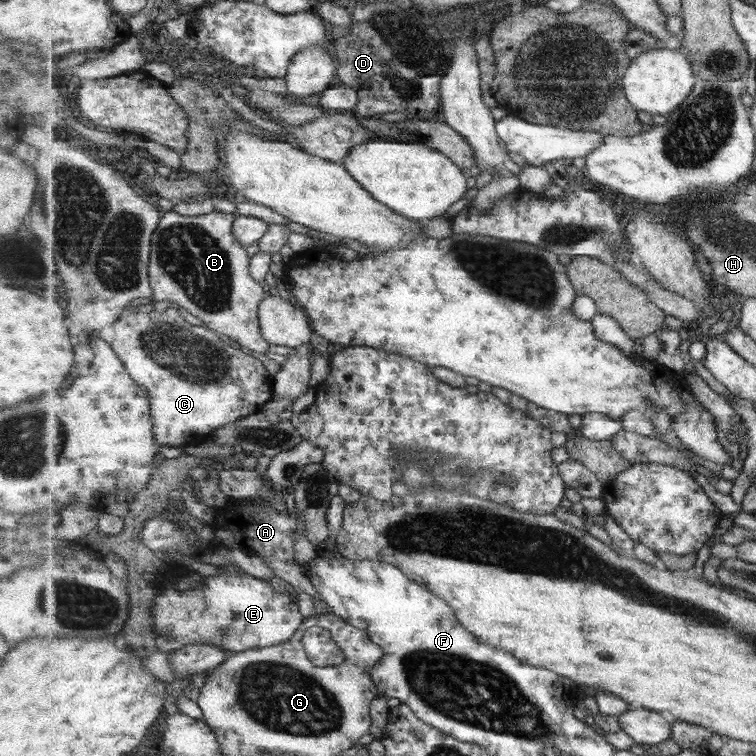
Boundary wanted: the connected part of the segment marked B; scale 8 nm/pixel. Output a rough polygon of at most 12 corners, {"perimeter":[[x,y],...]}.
{"perimeter":[[162,212],[152,300],[257,356],[267,286],[236,214]]}

